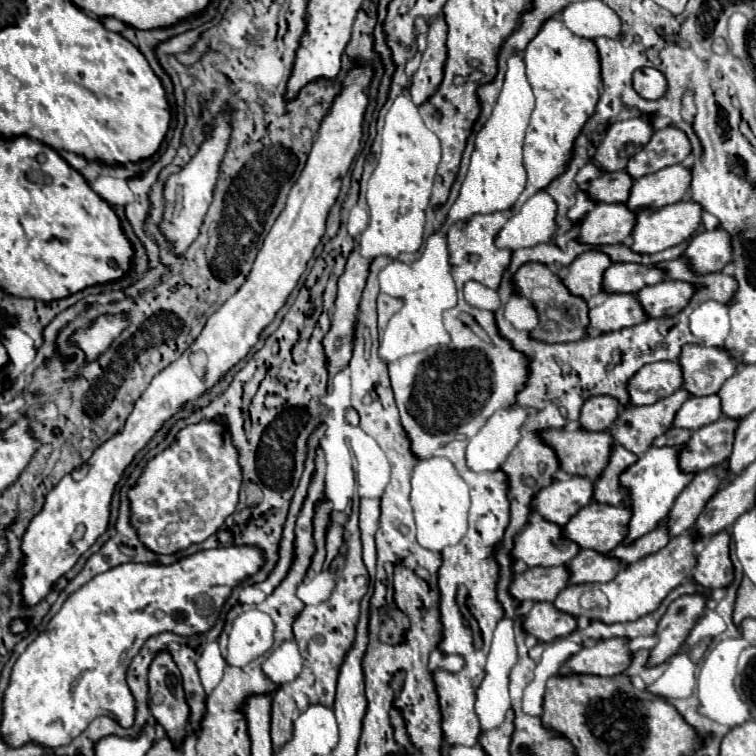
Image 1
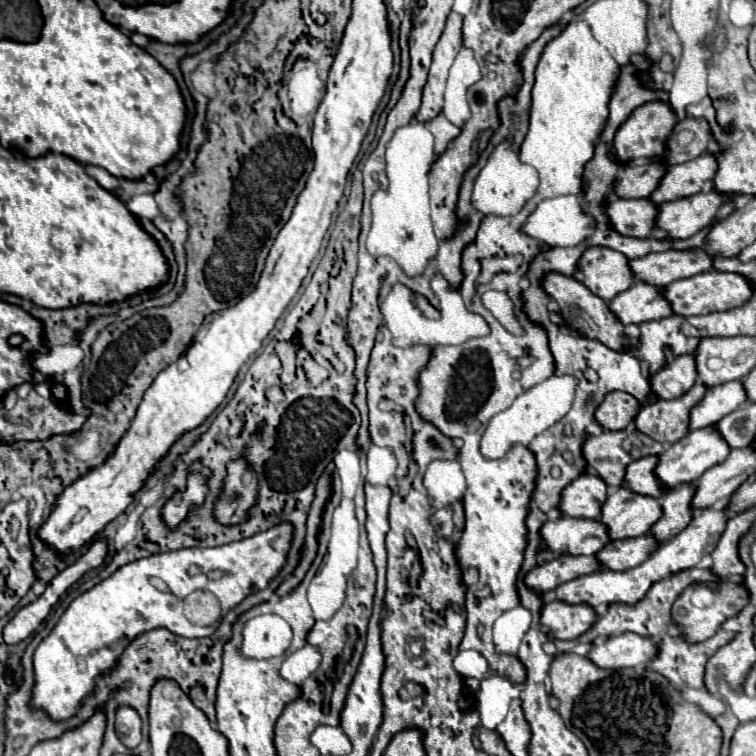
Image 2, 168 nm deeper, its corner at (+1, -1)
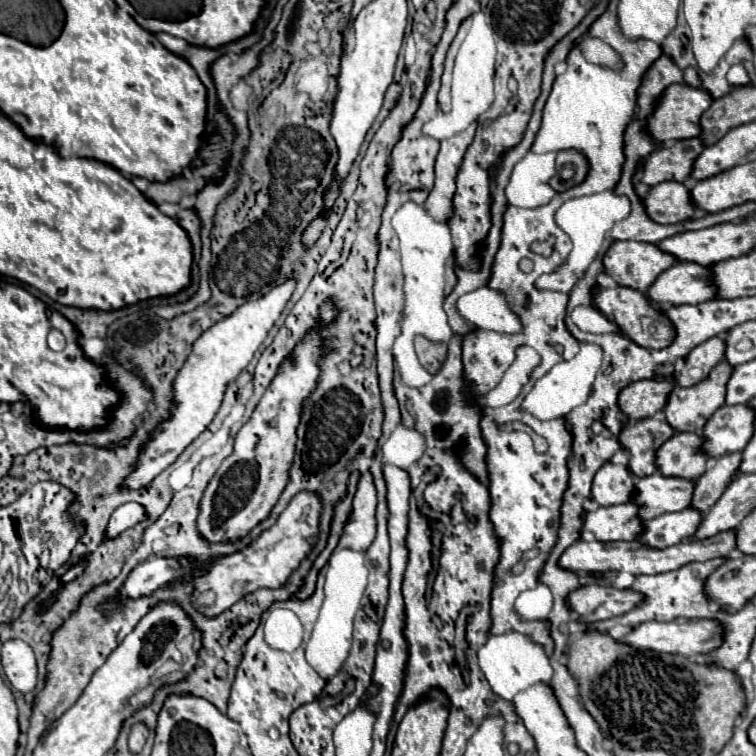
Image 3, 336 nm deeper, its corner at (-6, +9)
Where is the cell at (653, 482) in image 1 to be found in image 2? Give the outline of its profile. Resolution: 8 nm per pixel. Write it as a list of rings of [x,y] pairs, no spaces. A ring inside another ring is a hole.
[[[710,426],[710,428],[702,428],[702,430],[694,430],[688,432],[682,440],[670,444],[660,456],[658,456],[658,464],[654,468],[654,476],[658,478],[658,482],[664,488],[676,488],[680,484],[692,484],[696,482],[710,466],[720,464],[726,456],[728,456],[730,448],[724,442],[724,438]]]

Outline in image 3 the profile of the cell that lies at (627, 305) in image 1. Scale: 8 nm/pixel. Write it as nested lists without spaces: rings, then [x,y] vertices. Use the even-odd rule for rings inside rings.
[[[677,262],[657,278],[657,282],[647,290],[647,296],[655,304],[701,304],[713,300],[717,288],[713,288],[713,280],[709,280],[709,268]]]

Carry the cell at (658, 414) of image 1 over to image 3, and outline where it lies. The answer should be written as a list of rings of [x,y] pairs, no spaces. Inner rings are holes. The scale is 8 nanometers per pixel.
[[[719,362],[705,380],[701,380],[699,384],[695,386],[689,386],[689,388],[681,388],[677,386],[669,400],[667,400],[667,406],[665,406],[665,416],[667,416],[667,422],[677,430],[677,432],[701,432],[701,428],[707,424],[709,416],[713,416],[713,412],[717,412],[717,408],[721,408],[725,404],[725,384],[729,382],[729,376],[733,372],[733,366],[731,364],[725,364]]]

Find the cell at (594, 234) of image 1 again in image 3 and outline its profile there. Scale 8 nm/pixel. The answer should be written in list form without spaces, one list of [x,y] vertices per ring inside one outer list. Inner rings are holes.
[[[661,182],[653,186],[643,202],[649,218],[659,224],[685,222],[695,214],[689,188],[681,182]]]

